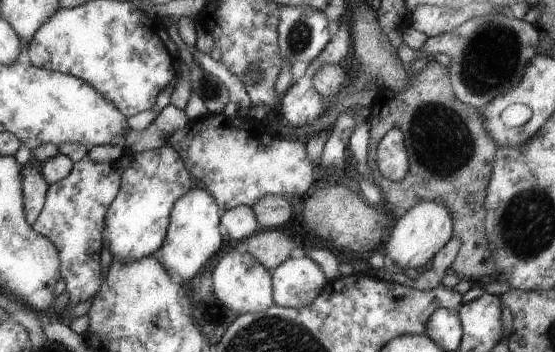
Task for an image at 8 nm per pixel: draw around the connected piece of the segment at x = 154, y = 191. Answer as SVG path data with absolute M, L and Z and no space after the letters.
M169 143L163 147L137 152L121 175L120 195L108 211L106 240L115 260L130 262L152 256L164 244L176 201L194 189L192 172L180 153Z

